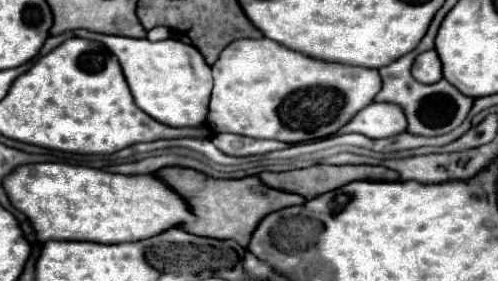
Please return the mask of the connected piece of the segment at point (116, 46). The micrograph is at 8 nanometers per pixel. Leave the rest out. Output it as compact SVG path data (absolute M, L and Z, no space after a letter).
M79 31L79 37L99 41L117 55L135 103L147 115L171 127L199 127L205 123L213 89L212 70L193 45L177 39L153 43L149 39L131 39L119 35L91 35L89 31Z

